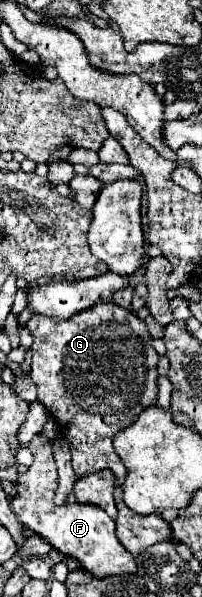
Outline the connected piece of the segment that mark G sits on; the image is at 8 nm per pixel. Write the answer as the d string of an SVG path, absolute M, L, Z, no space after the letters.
M103 301L101 305L93 305L93 309L85 309L85 313L77 313L67 321L35 321L43 319L41 315L33 315L27 321L27 329L33 335L33 363L31 363L31 379L37 385L39 401L47 407L47 411L57 419L63 437L71 443L73 469L77 475L87 475L101 469L111 469L117 477L117 485L123 483L127 469L121 463L119 455L113 449L113 435L127 425L131 425L137 415L155 403L157 399L157 351L151 347L151 335L147 331L145 321L141 321L133 311L119 307L113 301Z

